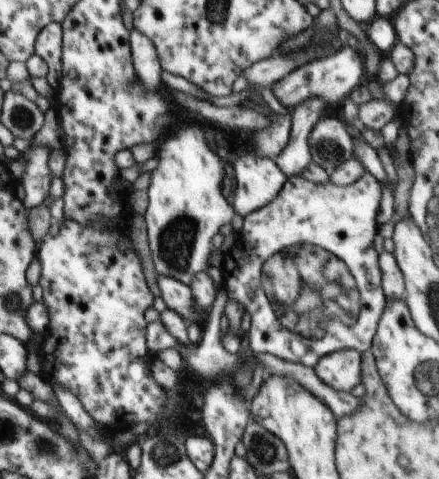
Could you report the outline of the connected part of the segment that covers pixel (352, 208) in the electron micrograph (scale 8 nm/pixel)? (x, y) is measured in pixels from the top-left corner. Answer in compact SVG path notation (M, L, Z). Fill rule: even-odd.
M370 171L362 174L356 182L343 187L332 182L315 183L300 175L289 176L270 204L243 218L243 228L238 233L235 244L230 251L223 253L228 265L224 274L224 288L228 290L229 300L242 304L245 312L251 316L250 350L256 356L270 353L314 369L322 357L336 351L354 349L365 353L371 350L387 303L381 283L379 254L374 249L374 236L380 228L377 216L382 189L378 179ZM307 279L312 279L314 284L325 283L320 295L318 290L313 291L309 287ZM342 290L348 298L340 300L340 304L330 302L328 306L323 306L322 299L335 301Z

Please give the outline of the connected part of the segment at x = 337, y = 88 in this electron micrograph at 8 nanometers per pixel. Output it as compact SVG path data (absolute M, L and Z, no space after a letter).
M344 44L328 58L316 60L316 62L310 62L306 66L292 70L290 74L272 86L272 91L274 96L290 110L301 101L316 98L316 96L326 98L327 106L340 106L342 101L352 93L352 90L359 86L362 74L364 74L364 67L361 51Z

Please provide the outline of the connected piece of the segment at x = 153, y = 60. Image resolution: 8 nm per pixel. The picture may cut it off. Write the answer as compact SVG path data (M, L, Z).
M131 28L128 42L130 52L132 52L132 62L134 62L134 74L138 76L140 86L144 90L162 87L160 74L163 69L158 62L158 54L156 54L156 48L150 42L150 38L146 38L144 34Z

